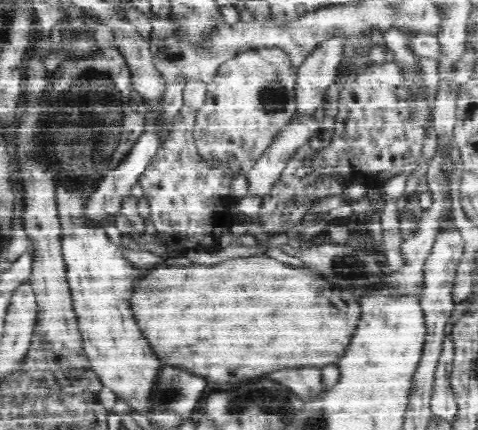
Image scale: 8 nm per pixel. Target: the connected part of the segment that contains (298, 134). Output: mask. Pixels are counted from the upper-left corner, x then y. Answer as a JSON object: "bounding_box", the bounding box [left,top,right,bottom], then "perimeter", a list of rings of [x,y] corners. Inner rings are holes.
{"bounding_box":[245,117,320,197],"perimeter":[[[314,117],[291,122],[274,142],[272,148],[261,155],[253,167],[245,174],[248,189],[246,195],[252,197],[266,197],[275,187],[276,182],[281,180],[285,164],[291,155],[306,143],[316,131],[320,131],[320,125]]]}

